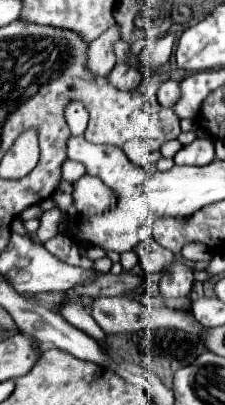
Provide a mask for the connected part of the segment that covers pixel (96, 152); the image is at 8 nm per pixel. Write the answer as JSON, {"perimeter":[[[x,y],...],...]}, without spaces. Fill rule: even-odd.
{"perimeter":[[[73,135],[69,137],[69,143],[67,143],[67,155],[69,159],[83,163],[89,175],[97,175],[119,197],[117,205],[111,211],[103,215],[87,217],[87,223],[81,225],[81,237],[91,241],[93,245],[99,245],[103,249],[113,249],[119,253],[131,251],[139,241],[147,239],[151,235],[151,227],[147,221],[149,219],[147,209],[143,207],[143,199],[141,199],[141,185],[149,171],[139,165],[133,165],[125,157],[125,153],[121,153],[121,149],[117,149],[115,145],[95,145],[85,141],[83,137],[73,137]]]}

